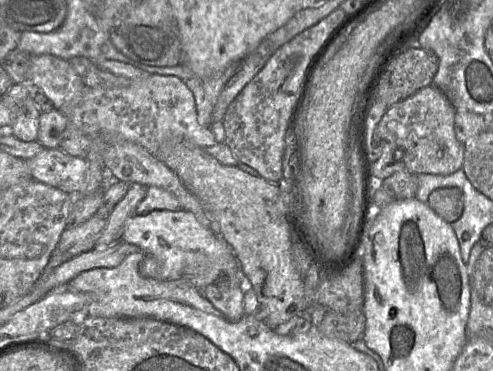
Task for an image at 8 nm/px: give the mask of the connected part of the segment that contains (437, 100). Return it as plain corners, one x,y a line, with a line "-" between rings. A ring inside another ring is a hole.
429,85
389,107
377,126
377,134
381,139
389,142
394,150
401,150
402,161
411,173
449,175
462,168
464,157
464,145
456,138
455,112
445,94
437,87

